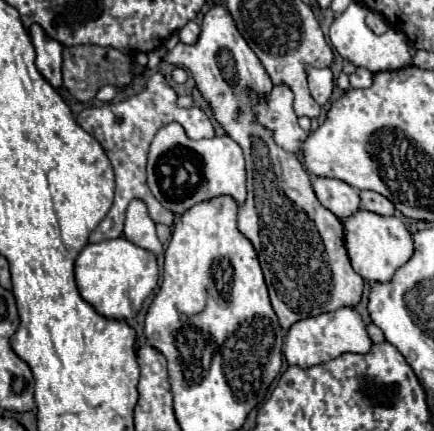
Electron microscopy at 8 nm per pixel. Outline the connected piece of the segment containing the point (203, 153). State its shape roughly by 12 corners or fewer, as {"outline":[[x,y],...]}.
{"outline":[[165,125],[147,185],[179,215],[217,195],[245,201],[229,135],[193,141]]}

